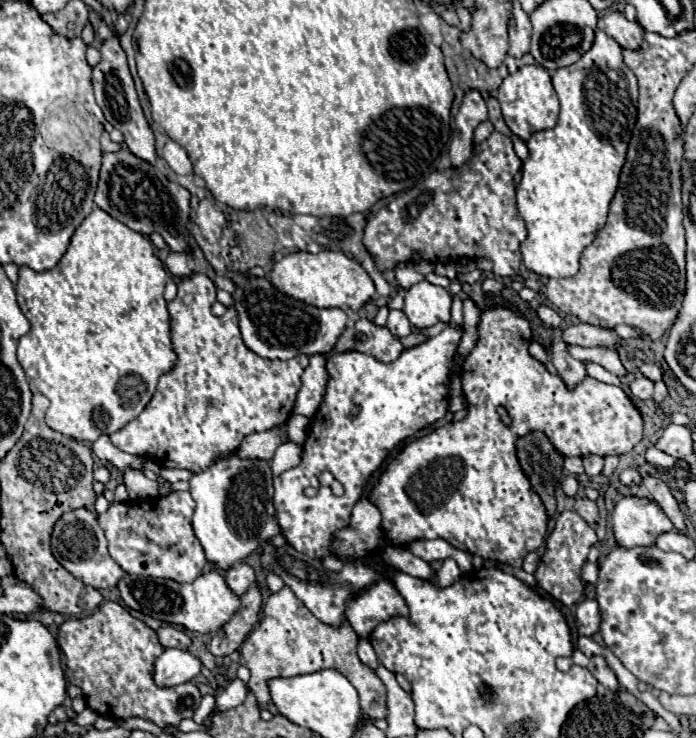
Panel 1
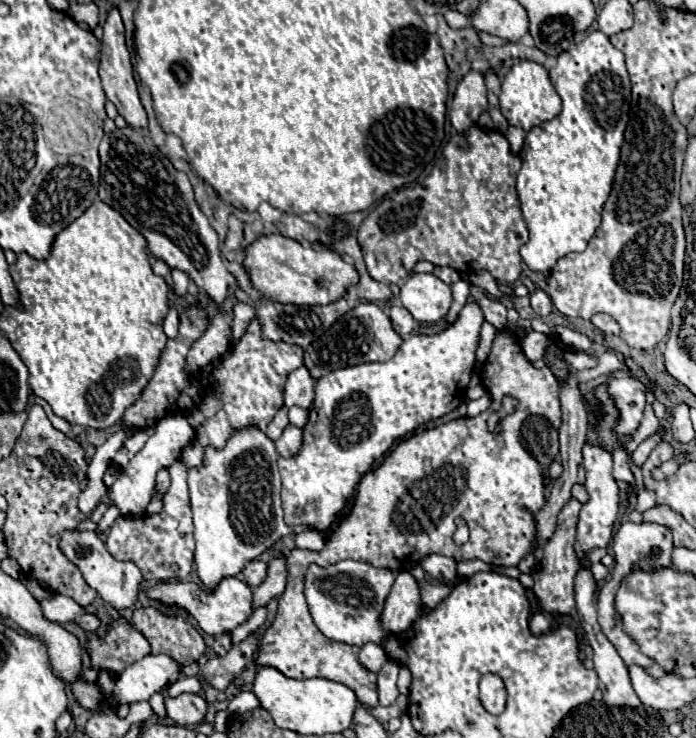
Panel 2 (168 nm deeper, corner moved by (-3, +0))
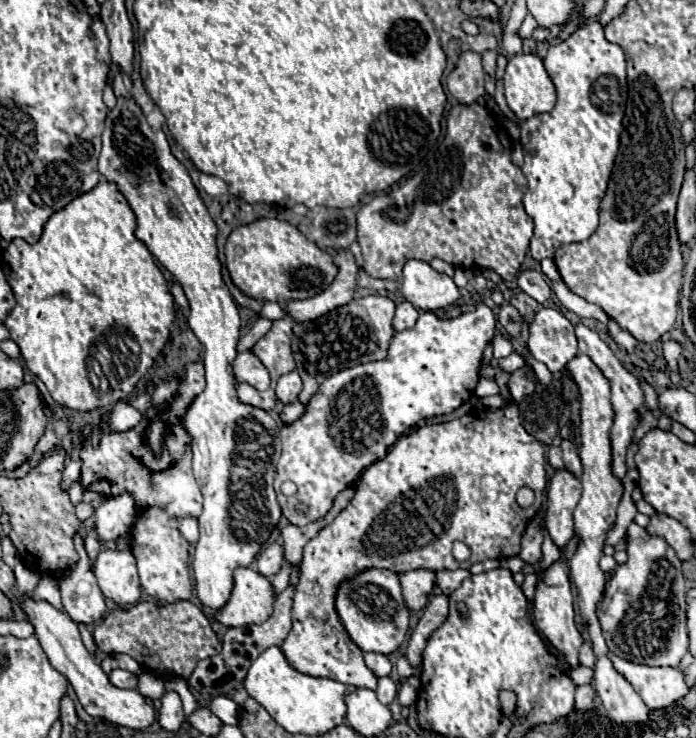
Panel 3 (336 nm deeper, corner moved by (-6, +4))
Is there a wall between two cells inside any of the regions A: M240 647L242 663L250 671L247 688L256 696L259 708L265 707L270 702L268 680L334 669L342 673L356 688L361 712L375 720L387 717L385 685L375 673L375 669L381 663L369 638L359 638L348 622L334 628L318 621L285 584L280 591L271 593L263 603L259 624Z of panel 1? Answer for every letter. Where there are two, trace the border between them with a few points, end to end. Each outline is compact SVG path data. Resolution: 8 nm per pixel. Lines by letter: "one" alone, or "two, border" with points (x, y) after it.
A: two, border (359, 638), (356, 647), (357, 656), (365, 665), (374, 670)

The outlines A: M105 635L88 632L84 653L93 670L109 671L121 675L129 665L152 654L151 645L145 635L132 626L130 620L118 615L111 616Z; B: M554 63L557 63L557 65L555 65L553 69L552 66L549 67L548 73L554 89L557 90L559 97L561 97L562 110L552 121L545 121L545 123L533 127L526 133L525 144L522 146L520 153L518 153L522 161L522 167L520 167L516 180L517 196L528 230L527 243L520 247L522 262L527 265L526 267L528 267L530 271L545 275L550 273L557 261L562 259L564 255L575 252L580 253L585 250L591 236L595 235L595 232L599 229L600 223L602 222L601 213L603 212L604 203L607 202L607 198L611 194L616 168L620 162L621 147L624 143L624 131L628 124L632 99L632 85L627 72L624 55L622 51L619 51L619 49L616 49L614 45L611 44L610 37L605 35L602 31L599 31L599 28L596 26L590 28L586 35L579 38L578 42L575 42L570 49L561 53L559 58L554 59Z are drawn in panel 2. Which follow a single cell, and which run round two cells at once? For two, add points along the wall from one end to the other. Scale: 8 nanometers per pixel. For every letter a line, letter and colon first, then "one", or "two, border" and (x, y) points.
A: one
B: one

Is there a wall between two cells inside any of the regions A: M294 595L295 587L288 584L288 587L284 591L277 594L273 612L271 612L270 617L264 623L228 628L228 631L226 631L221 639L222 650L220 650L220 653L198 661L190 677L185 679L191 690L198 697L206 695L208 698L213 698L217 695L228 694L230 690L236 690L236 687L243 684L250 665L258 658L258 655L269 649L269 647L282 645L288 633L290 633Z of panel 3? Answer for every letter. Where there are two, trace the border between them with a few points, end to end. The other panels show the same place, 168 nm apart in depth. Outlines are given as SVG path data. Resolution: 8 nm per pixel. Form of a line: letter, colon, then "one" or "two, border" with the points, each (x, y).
A: one

